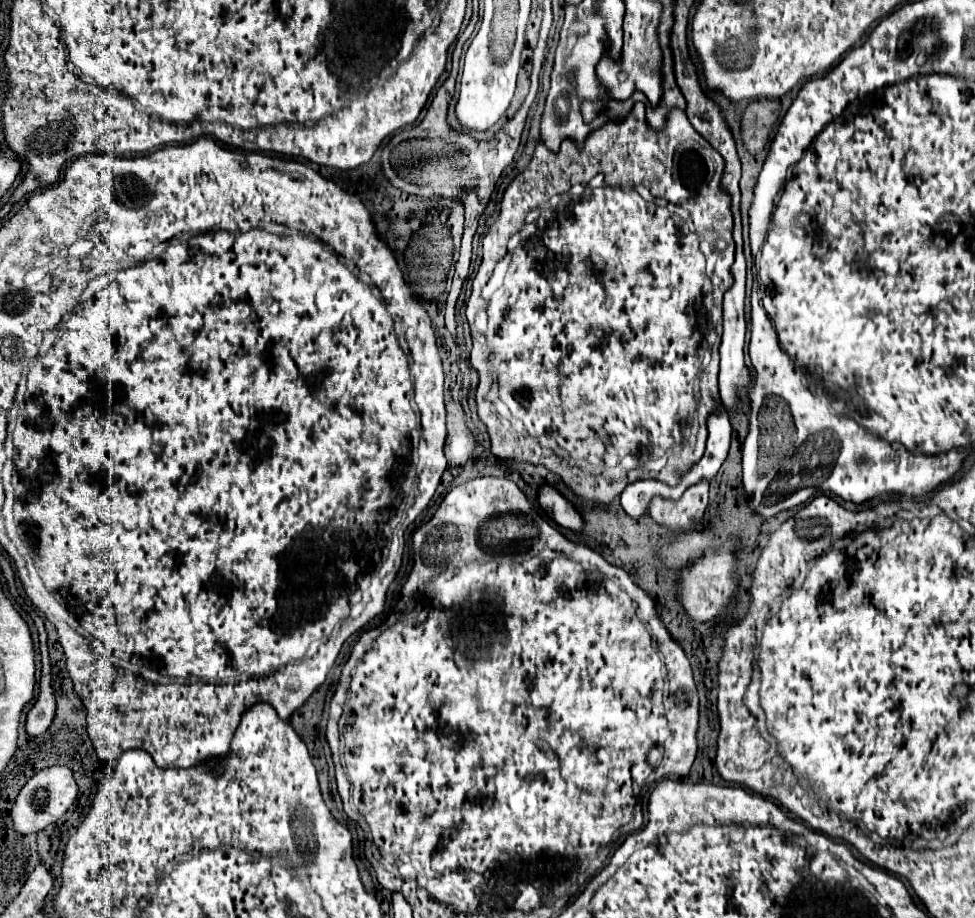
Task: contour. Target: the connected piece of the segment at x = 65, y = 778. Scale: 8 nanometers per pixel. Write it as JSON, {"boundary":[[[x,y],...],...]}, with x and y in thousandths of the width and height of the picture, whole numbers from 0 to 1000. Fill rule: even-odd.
{"boundary":[[[55,833],[49,838],[39,840],[35,846],[29,849],[29,853],[21,859],[14,877],[12,877],[12,894],[14,894],[14,903],[23,910],[31,910],[31,907],[39,907],[45,901],[57,897],[68,883],[70,879],[76,875],[80,866],[80,855],[76,851],[74,838],[66,836],[66,833]]]}

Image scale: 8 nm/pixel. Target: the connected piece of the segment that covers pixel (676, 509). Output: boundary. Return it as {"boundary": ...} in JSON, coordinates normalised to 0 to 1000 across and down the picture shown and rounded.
{"boundary":[[[718,524],[702,535],[695,546],[669,544],[667,563],[685,578],[710,578],[716,574],[726,552],[726,524]]]}

